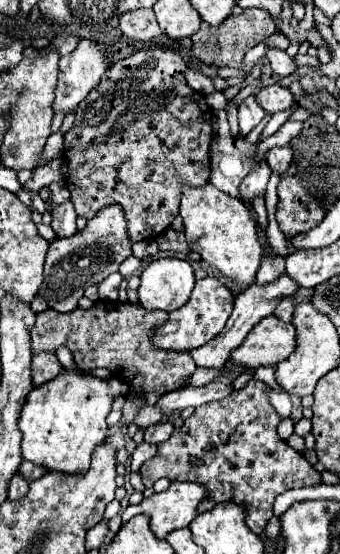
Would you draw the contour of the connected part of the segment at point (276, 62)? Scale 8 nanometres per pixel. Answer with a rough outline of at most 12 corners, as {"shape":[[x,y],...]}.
{"shape":[[270,48],[266,58],[278,76],[290,76],[296,62],[278,48]]}

